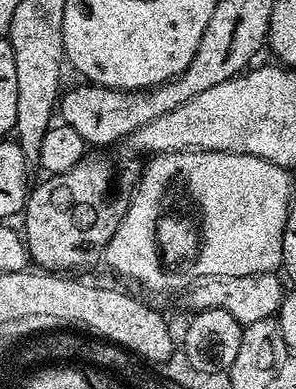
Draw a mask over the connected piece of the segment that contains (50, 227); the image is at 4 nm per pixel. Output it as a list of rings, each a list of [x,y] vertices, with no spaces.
[[[87,153],[68,173],[51,175],[43,178],[43,183],[35,182],[26,197],[26,235],[24,231],[24,247],[35,259],[39,268],[50,273],[78,273],[81,267],[90,267],[99,262],[105,252],[106,244],[112,241],[116,229],[120,229],[120,221],[124,221],[124,213],[128,213],[128,205],[134,197],[134,189],[138,185],[139,164],[122,163],[114,167],[106,153]]]

